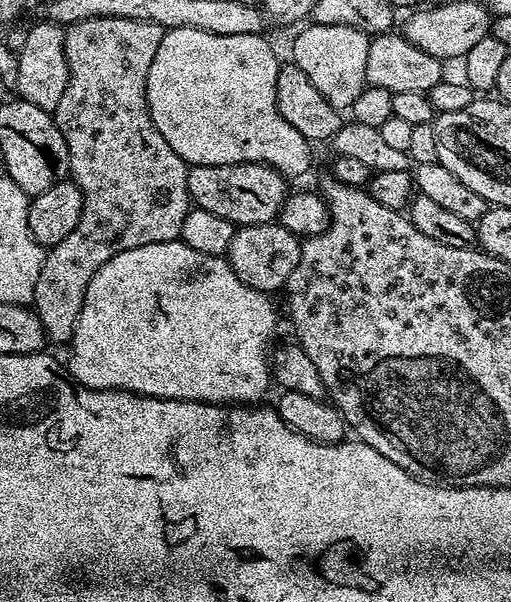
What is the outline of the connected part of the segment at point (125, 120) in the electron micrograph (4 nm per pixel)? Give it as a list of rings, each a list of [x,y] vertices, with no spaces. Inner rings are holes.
[[[99,16],[98,18],[86,18],[77,24],[70,24],[64,28],[64,53],[68,63],[68,81],[65,93],[62,94],[62,102],[58,102],[54,119],[58,130],[62,130],[62,138],[66,138],[66,150],[68,151],[68,170],[73,184],[80,187],[80,196],[84,199],[82,206],[82,218],[62,242],[58,242],[53,248],[47,249],[42,266],[42,274],[38,274],[38,282],[34,286],[34,298],[32,304],[34,311],[44,327],[45,337],[56,344],[67,345],[74,334],[74,326],[78,322],[78,314],[82,310],[82,302],[86,298],[86,290],[90,286],[90,278],[114,258],[114,254],[122,254],[122,250],[134,250],[138,246],[150,246],[154,242],[170,242],[180,239],[182,222],[186,218],[192,199],[186,186],[189,164],[174,150],[170,150],[170,142],[158,134],[158,126],[154,126],[152,115],[148,109],[148,75],[150,74],[150,62],[154,62],[154,54],[158,54],[158,46],[162,42],[165,29],[162,26],[154,26],[154,22],[138,22],[134,18],[118,18],[117,16]]]

